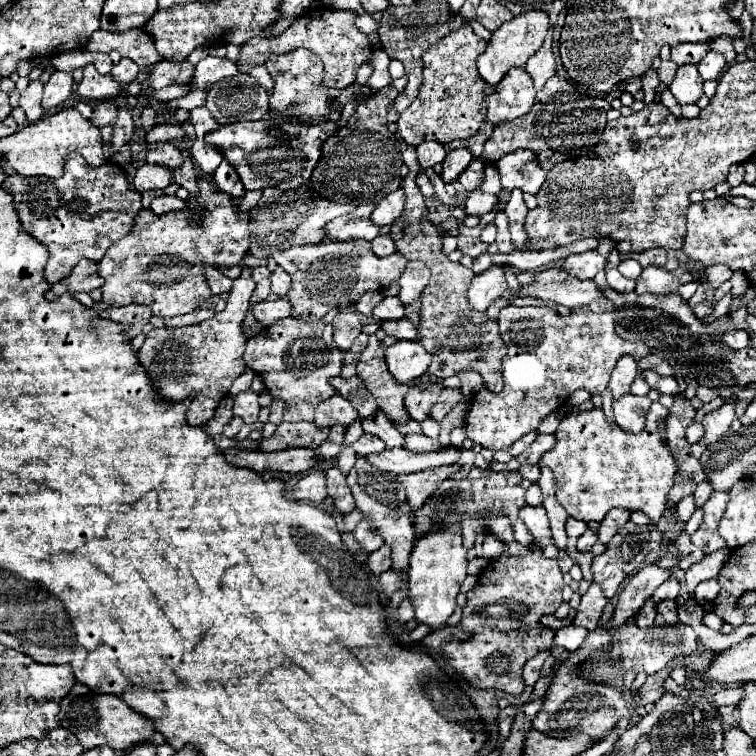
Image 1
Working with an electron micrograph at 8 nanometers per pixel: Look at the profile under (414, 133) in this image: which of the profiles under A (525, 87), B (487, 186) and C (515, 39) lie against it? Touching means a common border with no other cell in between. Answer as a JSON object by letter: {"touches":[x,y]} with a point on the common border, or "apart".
{"A":{"touches":[486,102]},"B":"apart","C":{"touches":[477,68]}}

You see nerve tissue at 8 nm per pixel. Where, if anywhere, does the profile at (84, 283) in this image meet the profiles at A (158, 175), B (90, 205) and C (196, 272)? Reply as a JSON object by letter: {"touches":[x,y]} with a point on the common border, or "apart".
{"A":"apart","B":{"touches":[85,258]},"C":{"touches":[100,275]}}

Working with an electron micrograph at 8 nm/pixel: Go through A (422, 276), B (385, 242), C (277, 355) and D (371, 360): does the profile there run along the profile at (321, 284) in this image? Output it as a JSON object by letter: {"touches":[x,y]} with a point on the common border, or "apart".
{"A":{"touches":[404,270]},"B":{"touches":[380,256]},"C":{"touches":[305,319]},"D":"apart"}

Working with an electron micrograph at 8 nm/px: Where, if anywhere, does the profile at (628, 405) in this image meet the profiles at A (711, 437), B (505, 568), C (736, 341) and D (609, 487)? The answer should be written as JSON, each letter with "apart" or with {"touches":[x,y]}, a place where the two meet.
{"A":"apart","B":"apart","C":"apart","D":{"touches":[632,432]}}

